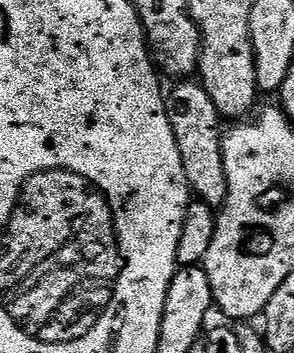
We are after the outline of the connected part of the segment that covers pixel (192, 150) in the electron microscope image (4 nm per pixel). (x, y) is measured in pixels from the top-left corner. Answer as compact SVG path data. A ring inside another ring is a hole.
M180 79L166 93L170 127L178 143L178 155L182 155L182 167L186 171L188 186L193 194L207 205L219 207L228 194L226 167L224 166L224 142L222 140L222 118L218 107L206 95L206 87L196 79Z

